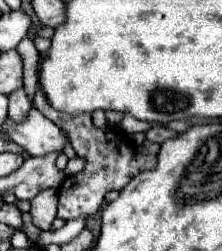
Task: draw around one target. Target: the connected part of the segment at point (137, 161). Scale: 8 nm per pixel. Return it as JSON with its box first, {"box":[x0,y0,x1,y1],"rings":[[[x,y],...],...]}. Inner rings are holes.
{"box":[35,87,157,221],"rings":[[[37,87],[37,95],[35,95],[35,107],[47,119],[51,119],[59,129],[67,131],[77,157],[85,159],[85,169],[77,173],[77,181],[75,181],[75,177],[67,177],[63,181],[63,185],[59,187],[57,217],[63,221],[89,219],[93,213],[97,213],[101,209],[103,197],[107,191],[123,189],[137,173],[155,169],[155,165],[157,165],[155,155],[137,155],[127,133],[117,131],[113,127],[97,129],[97,127],[93,127],[91,117],[65,117],[65,113],[55,113],[55,109],[51,109],[47,105],[47,101],[43,101],[43,93],[39,93],[39,87]]]}

